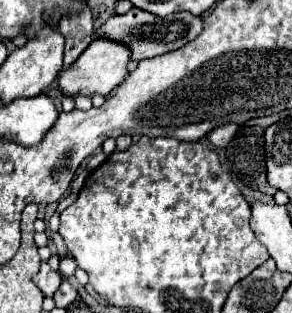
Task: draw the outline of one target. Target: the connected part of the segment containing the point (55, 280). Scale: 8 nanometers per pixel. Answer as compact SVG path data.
M42 263L40 271L38 271L32 279L34 279L36 287L38 287L46 297L52 297L52 295L58 291L60 283L62 283L60 275L58 275L54 269L50 269L48 263Z

